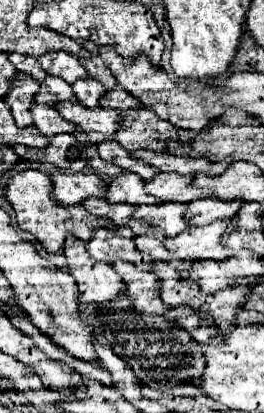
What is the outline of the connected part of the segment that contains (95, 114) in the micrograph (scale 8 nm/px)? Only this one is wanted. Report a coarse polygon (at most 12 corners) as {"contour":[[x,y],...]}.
{"contour":[[58,106],[92,144],[112,140],[122,124],[114,110]]}

